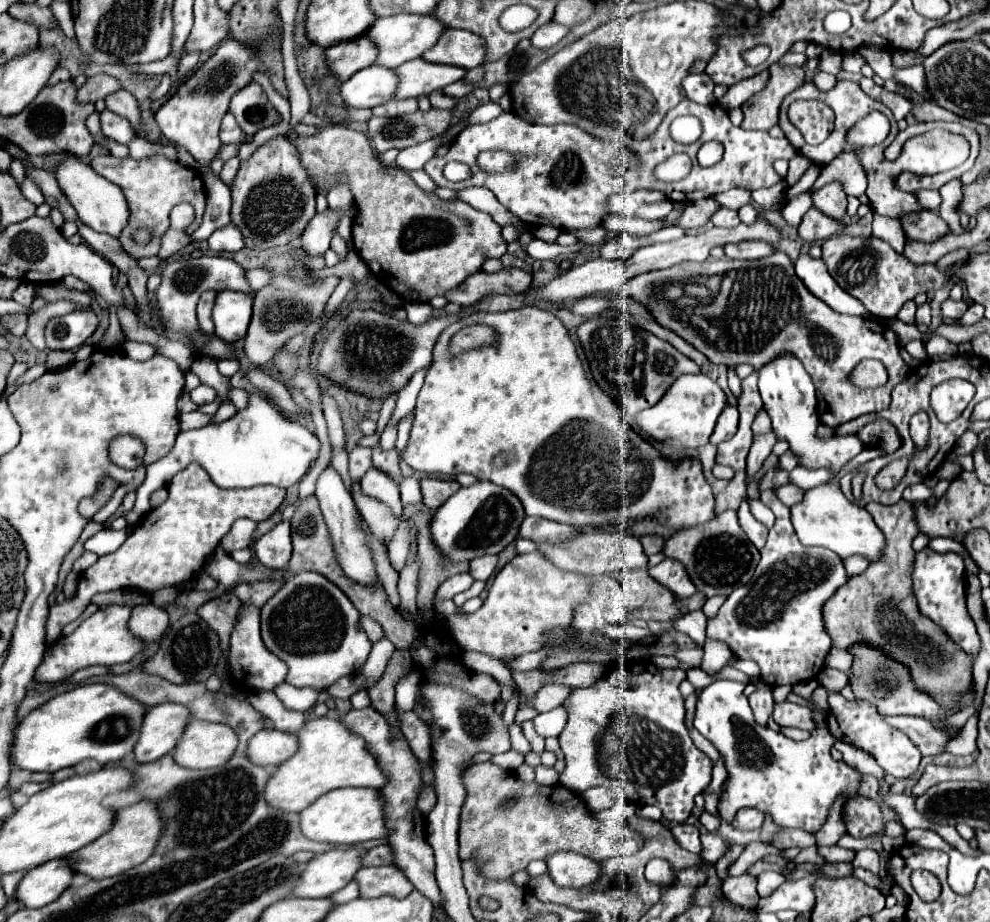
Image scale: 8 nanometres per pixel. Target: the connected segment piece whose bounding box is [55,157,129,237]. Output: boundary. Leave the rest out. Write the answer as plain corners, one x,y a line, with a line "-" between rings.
67,157
67,159
59,161
55,165
55,177
57,177
61,191
65,193
69,203
75,207
81,221
85,221
85,225
89,225
95,231
119,237
121,229
125,227
125,223
129,219
129,209
127,209
121,189
115,183
103,179
99,173
95,173
87,163
83,163
77,157

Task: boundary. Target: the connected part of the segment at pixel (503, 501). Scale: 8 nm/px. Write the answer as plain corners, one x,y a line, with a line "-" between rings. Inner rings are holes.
477,481
471,487
461,487
431,515
429,531
439,553
449,563
461,563
503,551
511,541
515,541
523,519
525,509
509,489

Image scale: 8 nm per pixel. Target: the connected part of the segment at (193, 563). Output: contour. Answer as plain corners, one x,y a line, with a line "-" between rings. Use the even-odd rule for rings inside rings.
189,465
187,469
179,471
169,483
167,501
149,511
143,523
131,531
127,541
115,553
99,557
99,561
79,577
79,587
73,597
49,605
45,635
47,645
53,645
57,639
61,639
63,627
75,621
97,593
117,589
141,589
155,593
165,587
189,583
203,569
207,557
215,551
223,535
229,533
237,519
249,517
257,523
265,521
279,509
283,499
285,489
273,485
229,491
219,489
199,465

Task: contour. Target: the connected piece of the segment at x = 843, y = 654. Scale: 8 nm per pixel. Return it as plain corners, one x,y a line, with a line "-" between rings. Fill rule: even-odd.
831,649
831,653
825,659
825,665
847,673
849,671
849,661
851,661
851,657
849,657
847,649

